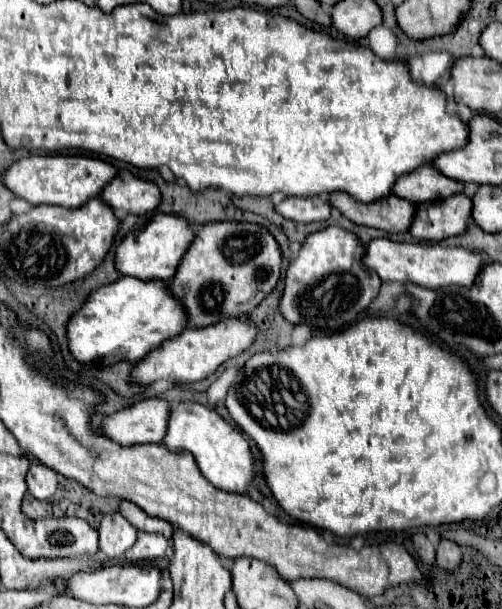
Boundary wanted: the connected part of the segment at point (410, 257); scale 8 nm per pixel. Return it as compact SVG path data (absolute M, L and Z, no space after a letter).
M386 238L372 240L366 246L362 256L364 264L374 270L382 282L412 282L424 288L442 288L442 286L470 286L474 276L482 268L482 254L470 252L464 248L446 248L446 246L420 246L420 244L400 244Z

